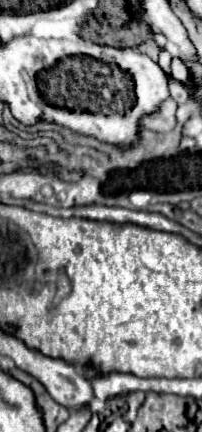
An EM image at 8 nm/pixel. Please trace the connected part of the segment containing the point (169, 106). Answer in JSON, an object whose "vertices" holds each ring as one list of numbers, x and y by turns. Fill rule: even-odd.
{"vertices":[[169,97,165,99,157,111,143,115,141,117,141,129,151,129,151,131,171,131,177,121,175,121,175,111,177,111,177,103]]}

